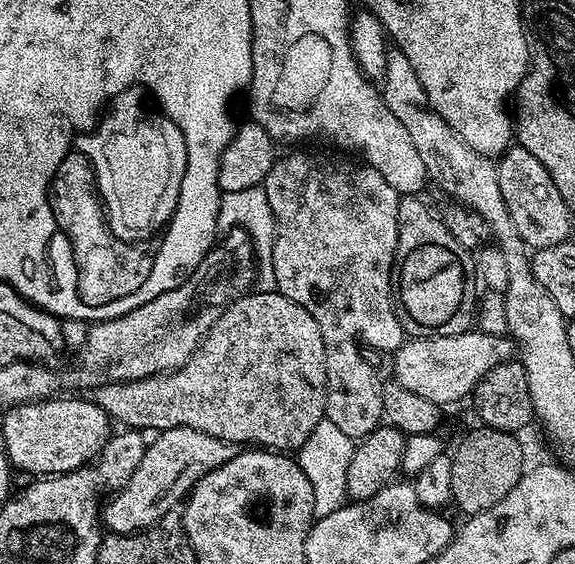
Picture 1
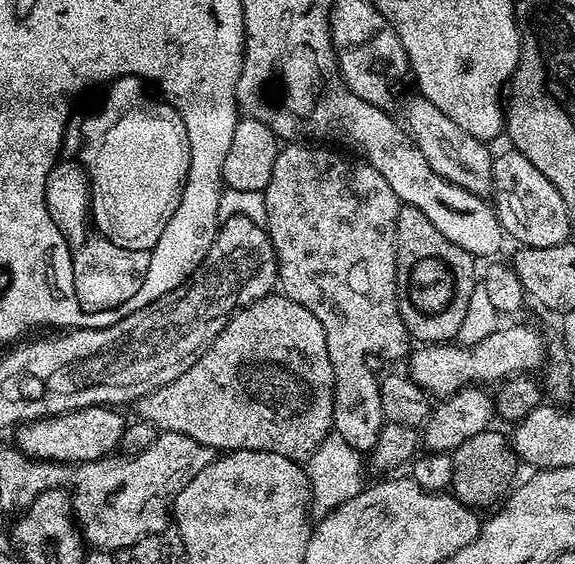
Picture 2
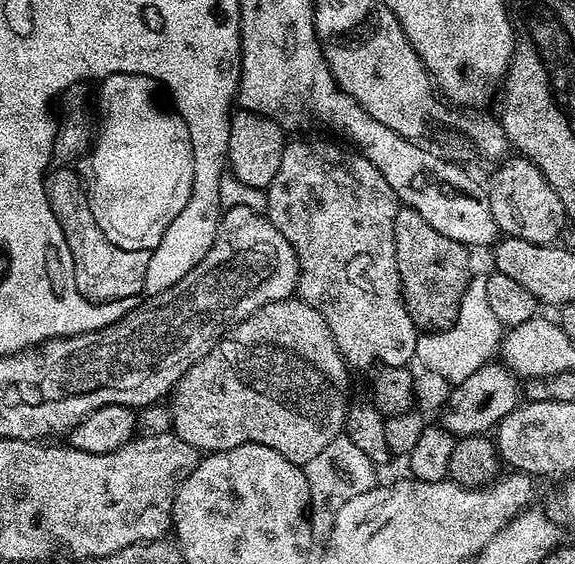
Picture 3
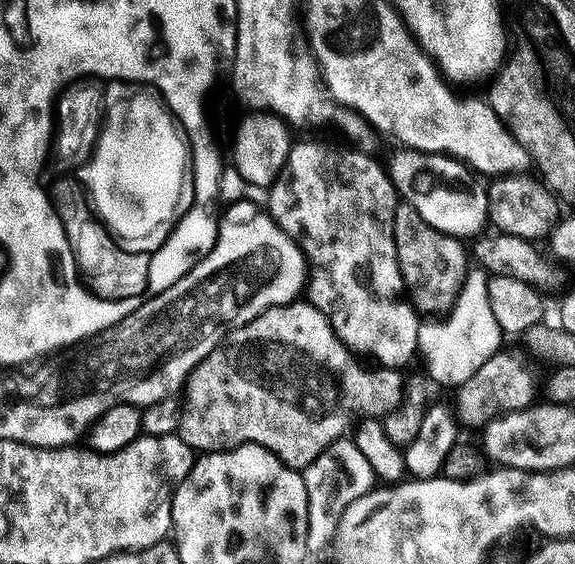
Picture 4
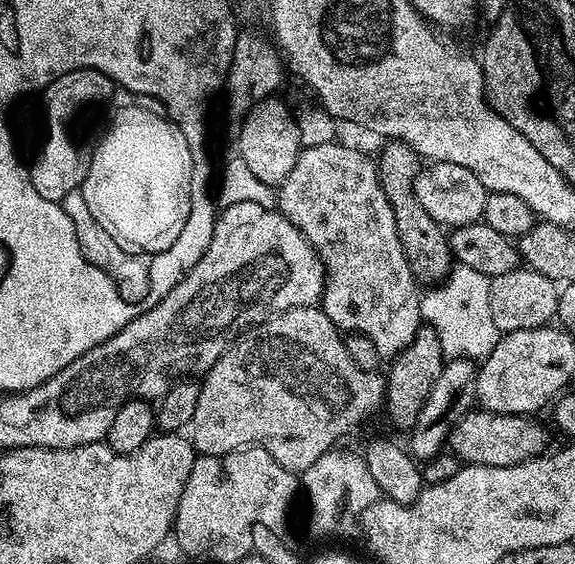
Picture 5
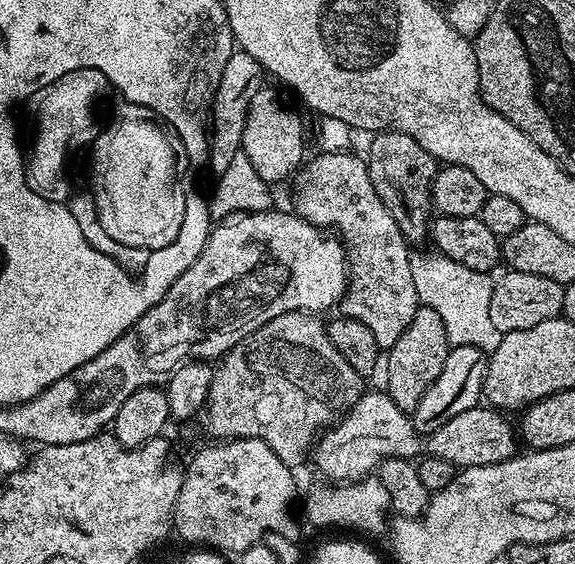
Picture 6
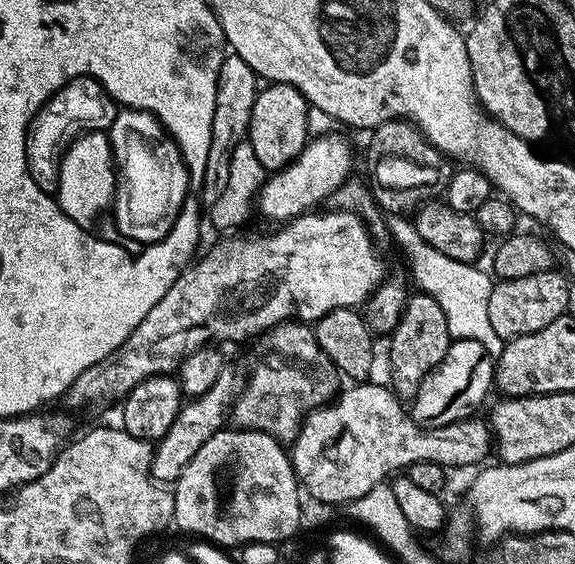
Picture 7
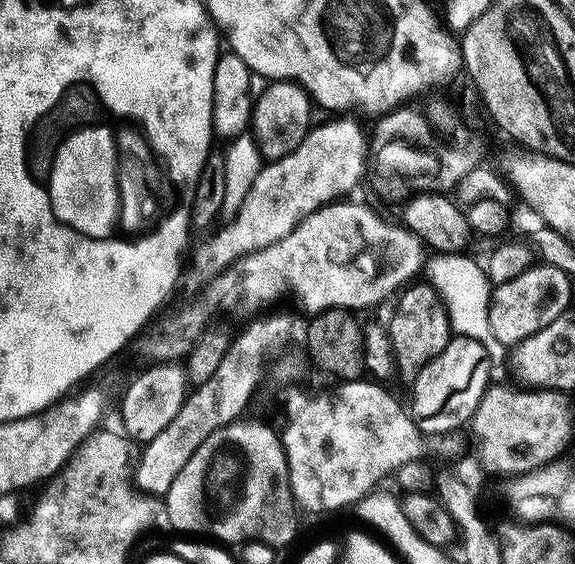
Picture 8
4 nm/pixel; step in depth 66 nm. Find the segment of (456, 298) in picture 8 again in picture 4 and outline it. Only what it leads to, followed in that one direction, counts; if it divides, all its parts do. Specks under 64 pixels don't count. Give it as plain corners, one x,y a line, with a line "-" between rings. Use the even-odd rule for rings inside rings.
469,269
462,290
459,291
458,298
448,313
448,322
436,318
421,321
418,328
417,351
421,358
424,358
429,372
427,375
433,383
436,381
444,386
459,388
487,358
501,351
504,333
494,317
494,310
490,307
489,279
489,275
483,269

